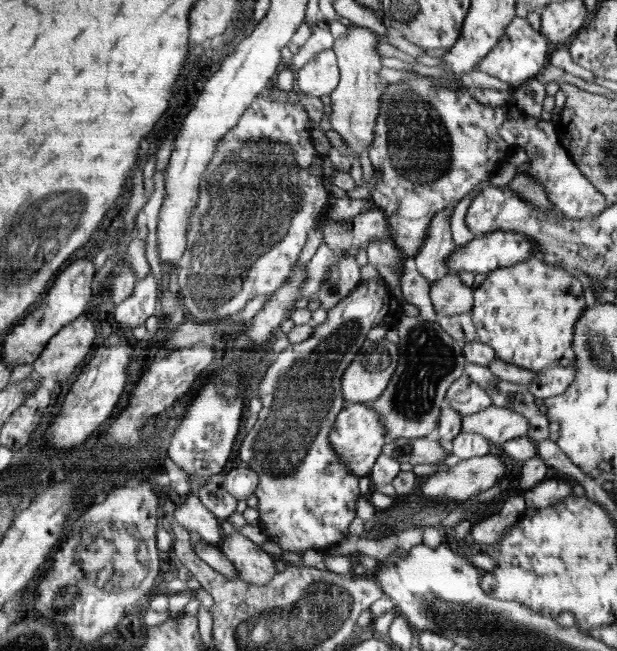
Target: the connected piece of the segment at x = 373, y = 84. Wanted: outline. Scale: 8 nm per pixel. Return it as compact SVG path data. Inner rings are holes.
M364 26L348 27L345 40L338 40L333 45L333 52L338 56L340 81L339 86L331 94L330 114L331 130L335 130L342 136L344 144L350 148L356 158L360 158L374 140L374 125L376 117L380 113L380 97L384 93L384 87L389 84L382 84L379 70L382 69L380 56L374 49L378 37L372 30Z

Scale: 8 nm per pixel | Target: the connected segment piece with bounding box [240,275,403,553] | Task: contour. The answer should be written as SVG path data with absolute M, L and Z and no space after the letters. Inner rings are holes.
M379 275L375 279L361 280L356 289L352 290L352 293L342 298L339 304L330 308L324 323L320 325L314 324L312 336L302 342L290 343L285 350L280 352L276 361L269 366L265 376L261 380L258 393L260 393L260 397L262 398L263 408L259 410L258 421L254 424L254 428L247 433L248 435L241 444L240 457L242 458L242 462L248 465L248 469L252 470L259 478L255 495L258 498L257 510L263 534L267 537L268 541L274 542L283 550L294 552L298 552L299 550L317 550L327 553L330 548L333 548L346 538L346 536L349 536L348 526L356 518L356 508L359 508L358 503L356 503L358 502L358 480L356 480L355 475L348 472L347 467L340 461L339 456L335 454L336 450L332 450L330 438L331 430L334 428L340 412L346 407L342 392L343 374L348 365L351 364L351 361L355 360L355 356L357 355L356 348L362 346L362 342L366 340L366 334L368 334L370 328L374 328L374 326L386 327L386 324L388 324L388 327L390 327L390 324L394 326L394 324L398 324L398 320L402 316L401 302L392 295L392 287L386 283L384 277Z

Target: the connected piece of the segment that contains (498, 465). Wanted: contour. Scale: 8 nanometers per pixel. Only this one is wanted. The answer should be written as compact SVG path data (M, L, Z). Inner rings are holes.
M486 454L484 457L475 457L472 459L455 460L451 466L444 470L430 475L426 482L420 488L422 496L426 498L450 498L457 504L470 500L472 496L477 496L489 488L499 489L502 485L502 478L506 476L504 464L492 454Z

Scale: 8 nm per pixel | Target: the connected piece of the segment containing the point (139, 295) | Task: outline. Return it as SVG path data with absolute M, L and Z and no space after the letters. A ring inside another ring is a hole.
M149 270L147 277L135 282L133 293L115 307L114 316L118 326L122 329L142 326L156 312L158 294L154 274Z

